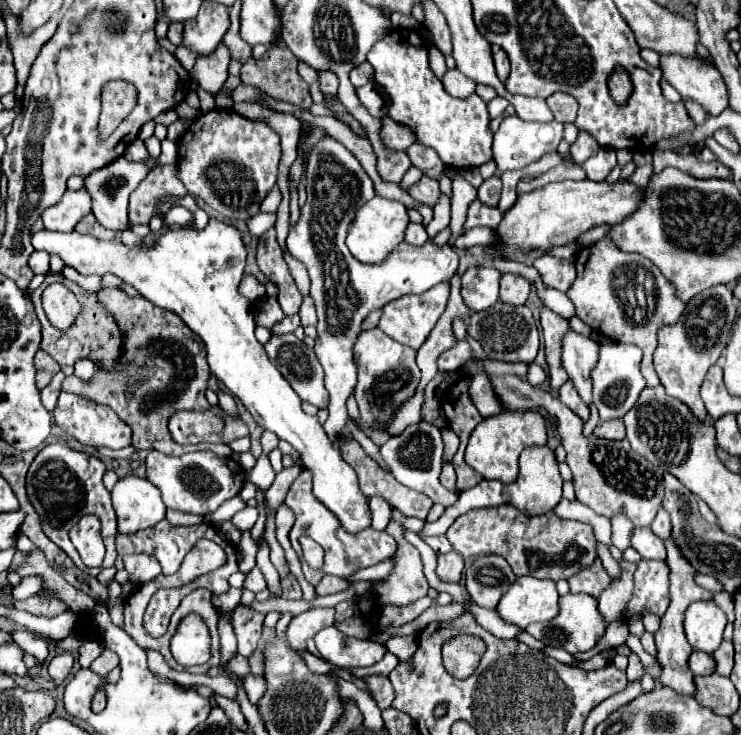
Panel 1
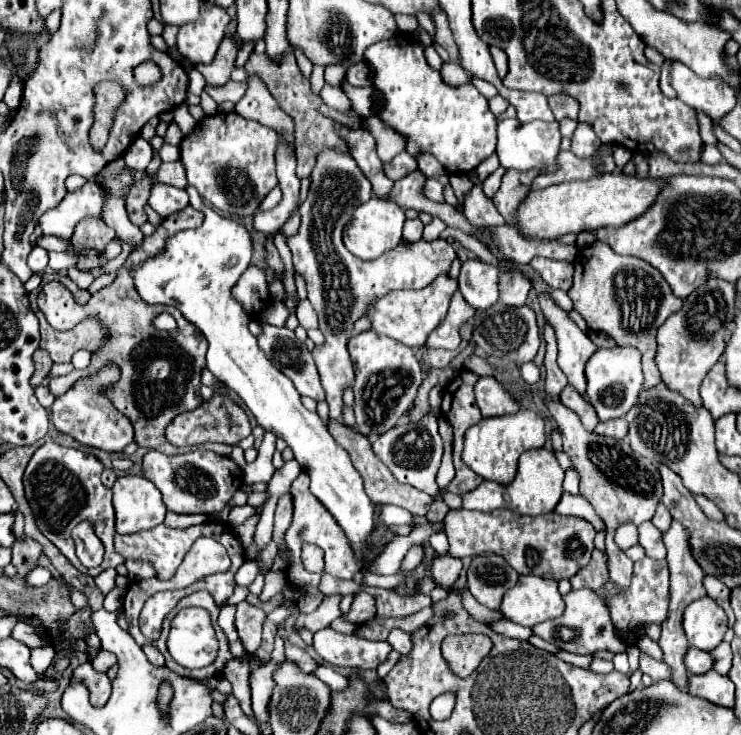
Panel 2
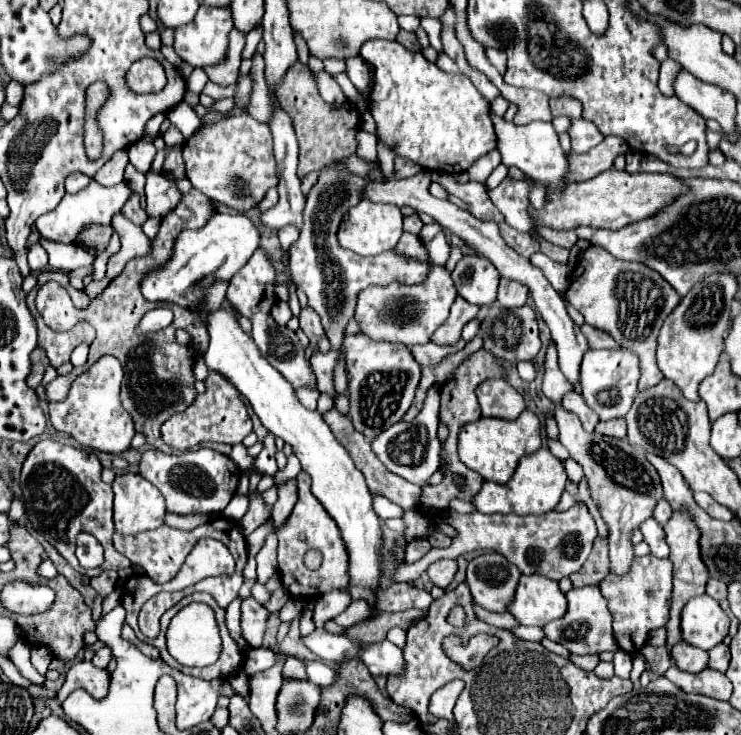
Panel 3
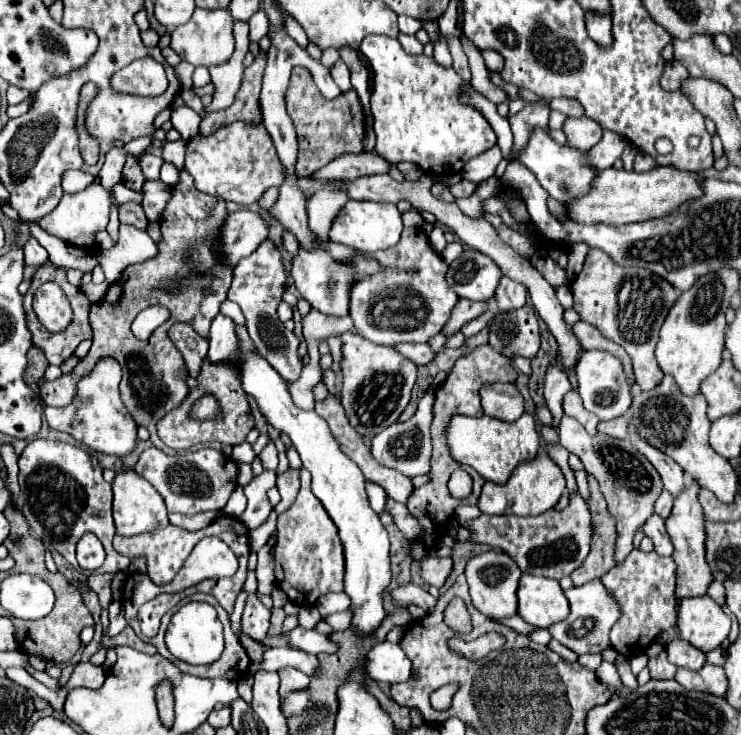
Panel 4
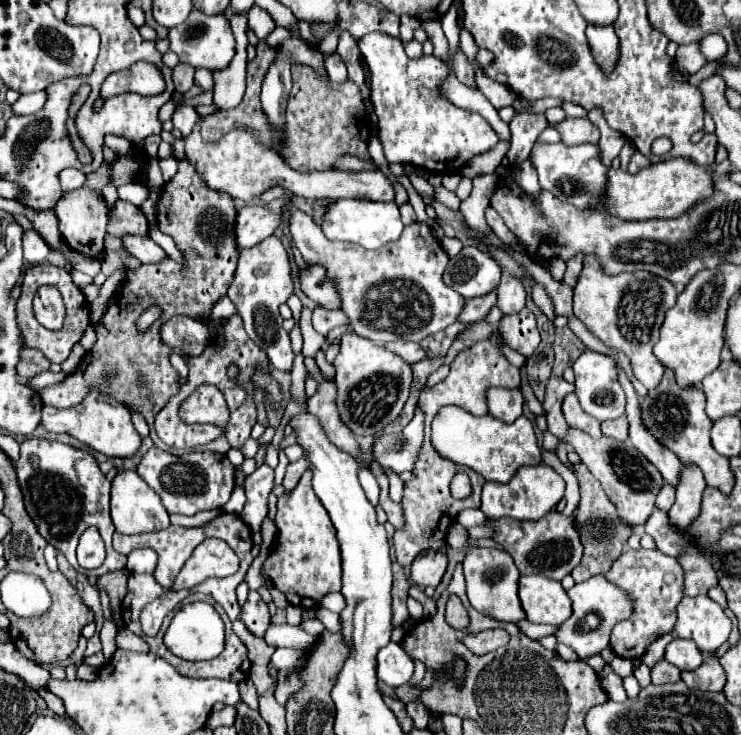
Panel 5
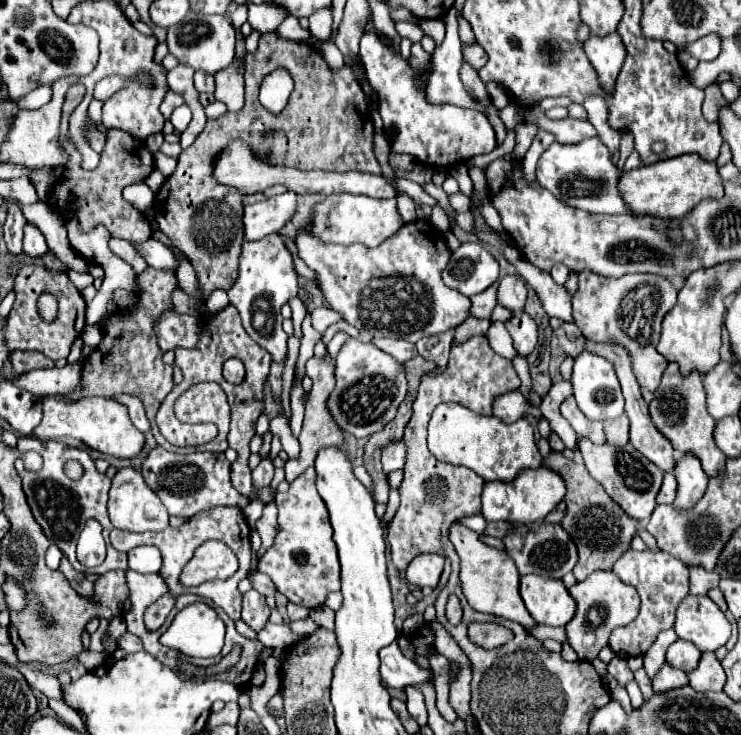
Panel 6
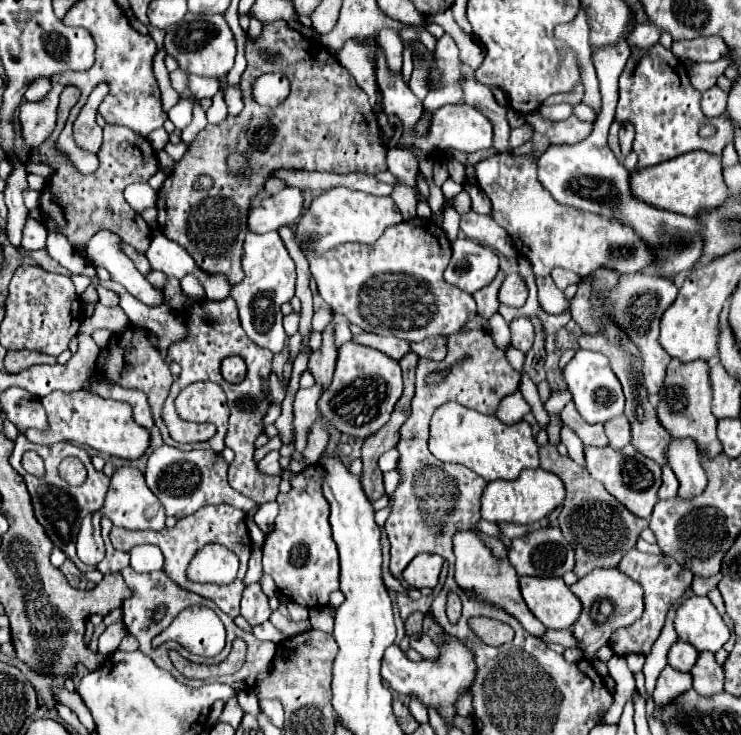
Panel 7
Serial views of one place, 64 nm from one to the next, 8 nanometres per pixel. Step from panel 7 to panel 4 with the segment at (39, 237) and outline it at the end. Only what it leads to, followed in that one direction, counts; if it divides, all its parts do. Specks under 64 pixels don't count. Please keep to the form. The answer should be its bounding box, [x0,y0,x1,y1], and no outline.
[24,236,48,268]

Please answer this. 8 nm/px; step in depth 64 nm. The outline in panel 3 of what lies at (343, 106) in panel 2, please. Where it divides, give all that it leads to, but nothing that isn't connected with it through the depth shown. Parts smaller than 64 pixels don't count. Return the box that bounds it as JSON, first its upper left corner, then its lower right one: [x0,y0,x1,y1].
[316,70,346,102]

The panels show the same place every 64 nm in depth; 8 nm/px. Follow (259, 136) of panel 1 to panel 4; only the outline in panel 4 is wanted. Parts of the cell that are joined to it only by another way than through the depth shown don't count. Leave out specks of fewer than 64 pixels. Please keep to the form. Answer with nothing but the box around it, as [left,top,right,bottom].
[186,122,286,206]

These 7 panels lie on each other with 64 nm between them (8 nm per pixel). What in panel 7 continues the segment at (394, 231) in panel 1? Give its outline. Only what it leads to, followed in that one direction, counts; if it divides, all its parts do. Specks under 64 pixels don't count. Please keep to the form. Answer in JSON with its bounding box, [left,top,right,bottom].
[294,188,402,254]

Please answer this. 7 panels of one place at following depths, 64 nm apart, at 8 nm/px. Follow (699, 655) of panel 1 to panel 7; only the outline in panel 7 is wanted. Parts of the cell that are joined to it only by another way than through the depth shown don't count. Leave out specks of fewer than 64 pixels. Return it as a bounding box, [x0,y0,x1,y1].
[668,640,698,672]

